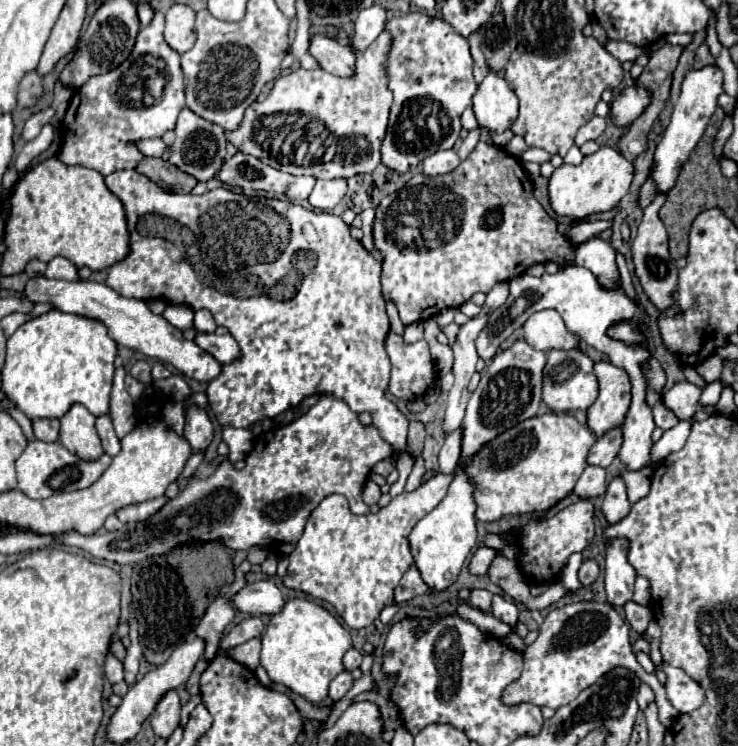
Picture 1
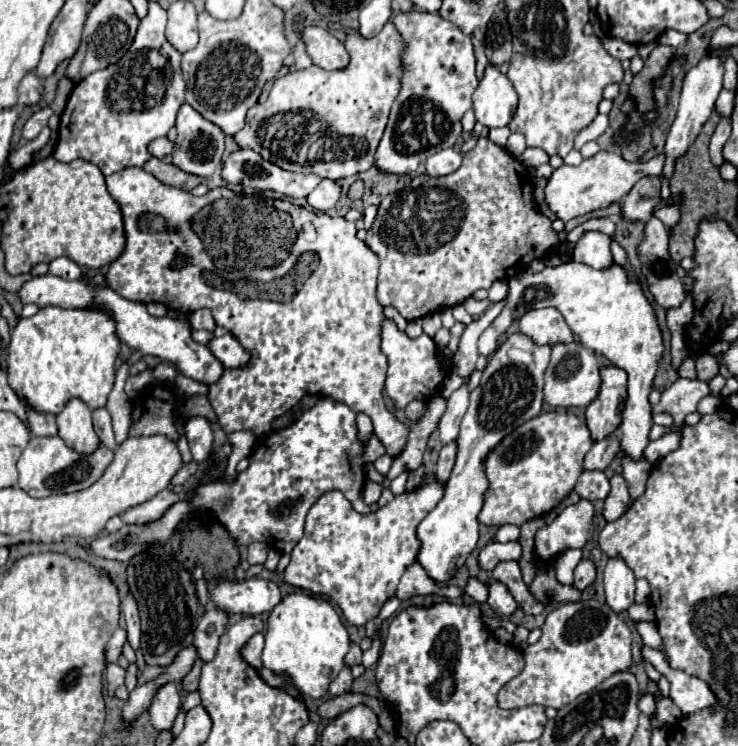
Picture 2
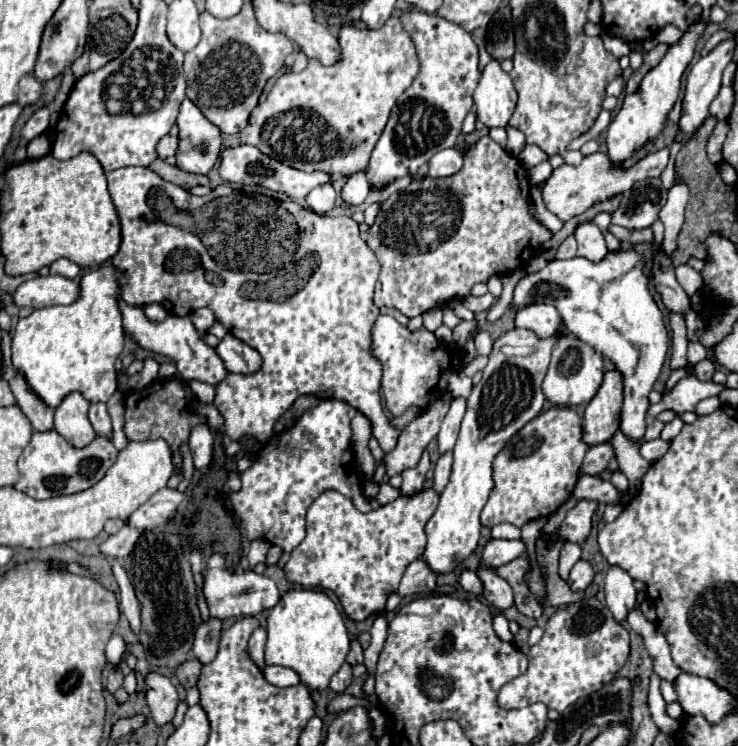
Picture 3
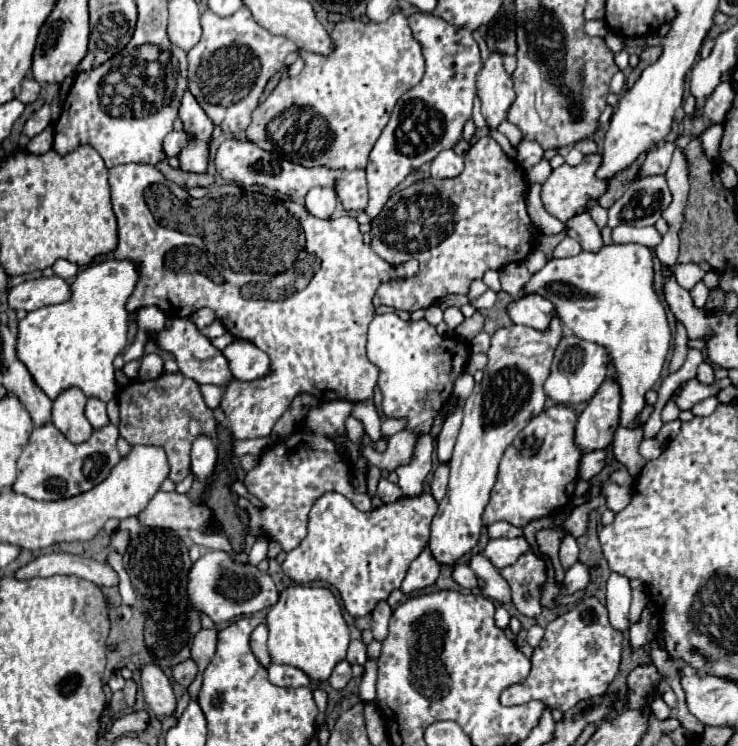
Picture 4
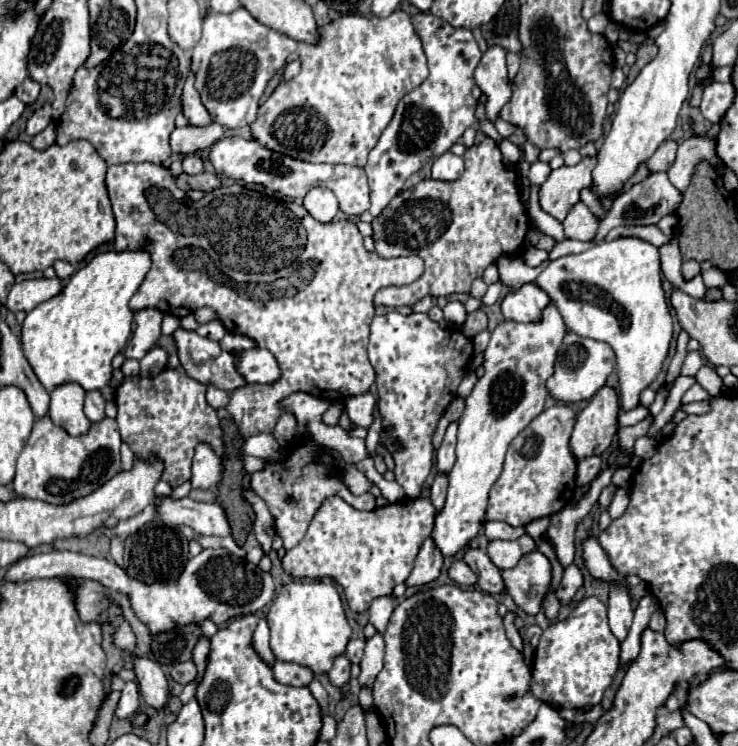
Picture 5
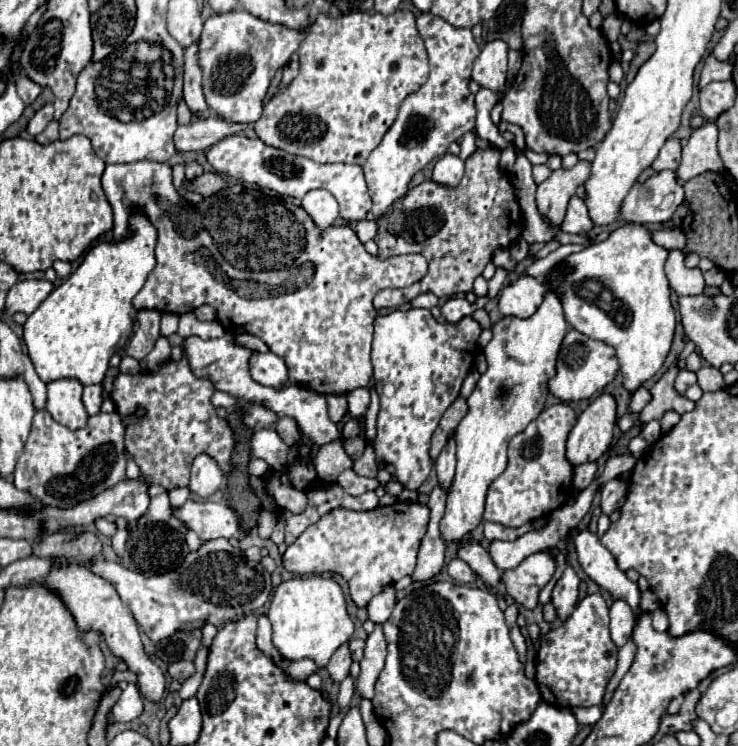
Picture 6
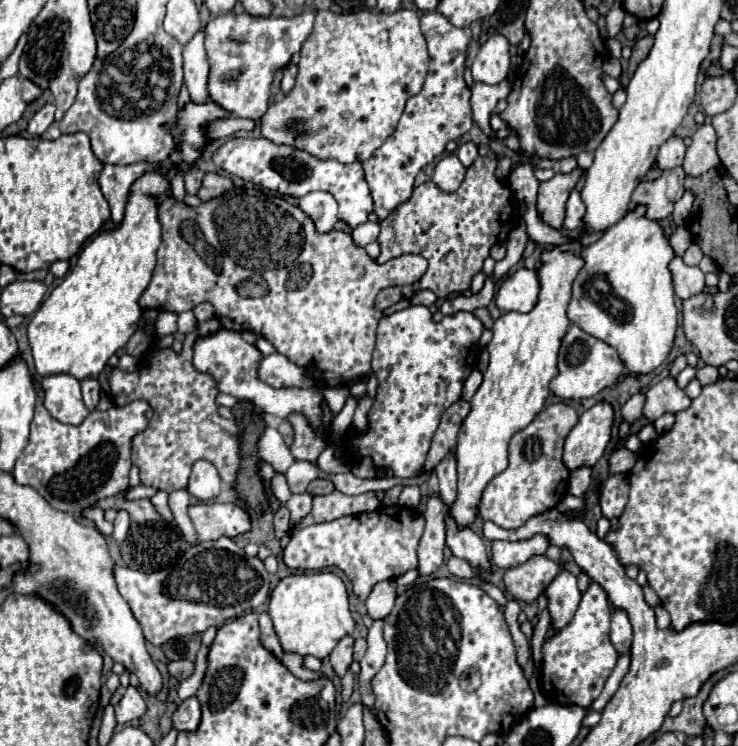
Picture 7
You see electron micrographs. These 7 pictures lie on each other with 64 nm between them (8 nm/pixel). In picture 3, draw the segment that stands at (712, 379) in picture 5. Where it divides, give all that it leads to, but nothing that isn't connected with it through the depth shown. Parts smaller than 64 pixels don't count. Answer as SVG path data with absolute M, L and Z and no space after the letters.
M702 360L702 362L698 362L698 364L694 366L694 376L696 376L698 380L702 380L702 382L712 380L714 372L716 372L716 368L714 368L714 362L712 362L712 360Z

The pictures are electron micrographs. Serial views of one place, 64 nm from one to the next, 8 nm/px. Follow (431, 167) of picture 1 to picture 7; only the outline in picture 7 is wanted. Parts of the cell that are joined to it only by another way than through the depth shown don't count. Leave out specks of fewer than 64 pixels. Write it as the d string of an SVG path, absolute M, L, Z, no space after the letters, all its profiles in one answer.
M448 154L444 156L436 168L434 168L434 176L432 182L442 190L442 192L456 192L456 188L462 184L466 174L466 168L462 166L462 162L458 160L456 154Z

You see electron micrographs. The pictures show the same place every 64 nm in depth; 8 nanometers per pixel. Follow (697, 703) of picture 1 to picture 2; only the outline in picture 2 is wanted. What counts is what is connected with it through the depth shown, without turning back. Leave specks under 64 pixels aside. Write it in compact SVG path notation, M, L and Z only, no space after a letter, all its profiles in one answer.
M642 648L644 658L658 670L662 672L668 682L670 682L670 698L674 704L684 712L684 714L694 714L704 708L716 708L718 698L716 694L708 688L708 684L696 676L690 676L682 670L672 670L668 662L664 660L662 652L652 650L652 648Z

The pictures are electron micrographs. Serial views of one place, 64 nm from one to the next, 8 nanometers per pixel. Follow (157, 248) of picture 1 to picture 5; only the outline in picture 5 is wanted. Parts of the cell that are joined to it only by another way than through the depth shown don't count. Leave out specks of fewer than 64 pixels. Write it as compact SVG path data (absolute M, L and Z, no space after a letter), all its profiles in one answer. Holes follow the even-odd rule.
M162 164L110 166L106 188L116 218L114 250L138 250L144 246L152 254L152 268L130 300L134 312L156 308L182 318L202 306L210 306L228 332L244 334L276 356L282 368L278 382L270 386L248 384L230 394L226 408L244 438L258 432L272 432L282 414L280 400L292 392L302 390L330 402L368 392L376 378L366 350L370 322L374 318L372 298L384 286L406 286L418 280L424 274L424 260L420 260L420 256L380 258L362 246L362 236L352 220L322 224L294 202L284 202L240 184L220 186L204 196L204 200L192 202L176 186L170 168ZM230 232L234 238L230 238ZM146 238L152 240L148 246L144 242ZM312 280L314 288L308 288Z

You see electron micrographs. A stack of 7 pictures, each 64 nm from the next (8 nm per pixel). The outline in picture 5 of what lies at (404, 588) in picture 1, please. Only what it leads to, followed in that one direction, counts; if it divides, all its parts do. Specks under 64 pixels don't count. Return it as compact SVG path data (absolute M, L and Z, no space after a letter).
M426 538L418 556L416 556L414 570L406 578L406 584L418 586L418 584L426 584L426 582L436 580L442 570L442 560L444 560L444 556L440 556L440 552L436 552L436 544L432 544L432 538Z

